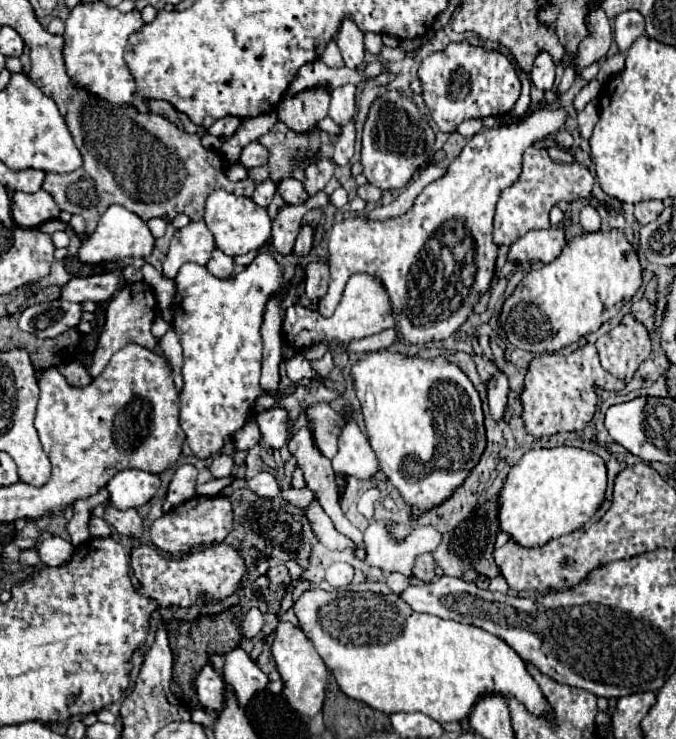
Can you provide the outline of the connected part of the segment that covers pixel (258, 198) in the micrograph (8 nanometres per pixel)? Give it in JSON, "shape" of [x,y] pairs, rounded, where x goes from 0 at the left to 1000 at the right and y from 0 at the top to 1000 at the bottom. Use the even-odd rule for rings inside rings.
{"shape":[[[395,242],[395,245],[389,245],[389,248],[383,248],[383,250],[377,253],[377,258],[374,258],[374,272],[377,272],[380,277],[386,277],[386,280],[395,280],[395,277],[401,275],[404,264],[407,264],[407,248],[404,248],[401,242]]]}

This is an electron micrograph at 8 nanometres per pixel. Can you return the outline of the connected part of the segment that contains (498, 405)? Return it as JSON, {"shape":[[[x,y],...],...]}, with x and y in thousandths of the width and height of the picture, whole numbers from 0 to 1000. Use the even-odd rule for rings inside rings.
{"shape":[[[735,505],[723,521],[720,521],[720,540],[723,540],[723,559],[732,570],[741,570],[747,562],[750,551],[750,532],[753,532],[753,518],[747,505]]]}

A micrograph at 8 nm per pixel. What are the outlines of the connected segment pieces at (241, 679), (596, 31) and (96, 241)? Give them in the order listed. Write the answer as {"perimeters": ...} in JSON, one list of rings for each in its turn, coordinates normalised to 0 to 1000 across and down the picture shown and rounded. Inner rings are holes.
{"perimeters":[[[[351,876],[333,886],[330,916],[348,930],[348,938],[351,938],[357,954],[365,954],[365,949],[380,935],[392,932],[398,924],[398,916],[368,892],[368,886],[357,876]]],[[[880,7],[874,9],[874,18],[868,23],[868,31],[874,37],[874,47],[857,61],[857,72],[854,72],[854,99],[886,83],[889,77],[895,77],[904,55],[907,55],[907,47],[904,47],[904,34],[901,34],[901,26],[898,20],[892,18],[892,9],[889,7]]],[[[164,277],[158,283],[158,288],[152,288],[152,294],[146,296],[146,304],[141,310],[141,315],[120,332],[117,337],[117,350],[123,356],[149,356],[149,353],[176,353],[185,348],[220,348],[223,340],[229,334],[229,321],[223,318],[217,302],[188,286],[179,277]]]]}

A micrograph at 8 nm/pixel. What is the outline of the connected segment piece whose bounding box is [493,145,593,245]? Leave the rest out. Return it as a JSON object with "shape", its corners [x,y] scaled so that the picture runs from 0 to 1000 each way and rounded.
{"shape":[[[786,196],[774,210],[774,234],[762,250],[741,261],[732,286],[729,323],[735,332],[756,332],[786,310],[812,310],[812,283],[824,272],[851,272],[874,264],[877,237],[857,221],[821,221],[812,215],[809,202],[793,202]]]}

